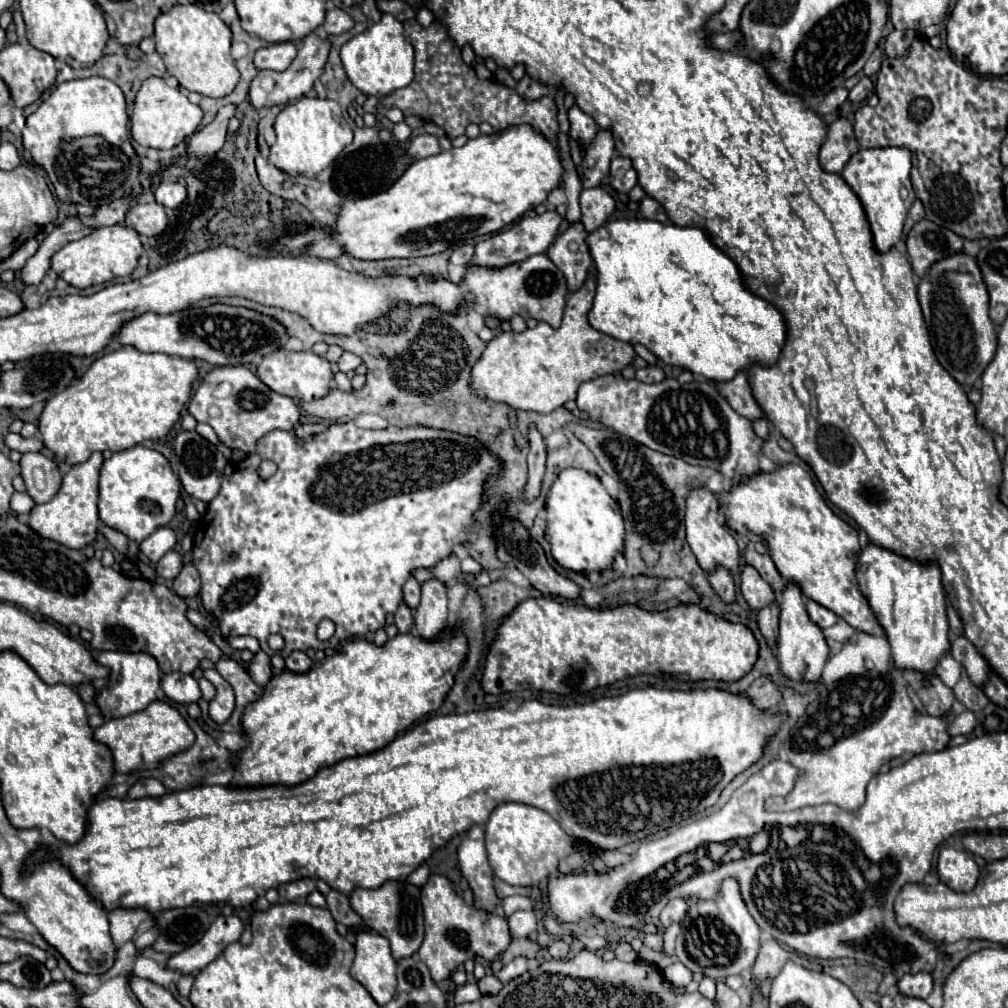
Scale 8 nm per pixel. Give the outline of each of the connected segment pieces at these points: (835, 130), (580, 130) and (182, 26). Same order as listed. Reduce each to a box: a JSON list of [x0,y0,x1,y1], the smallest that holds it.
[[819,118,859,174],[569,104,599,144],[155,4,239,98]]

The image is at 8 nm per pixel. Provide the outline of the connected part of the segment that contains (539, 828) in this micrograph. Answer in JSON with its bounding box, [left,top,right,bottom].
[485,804,575,886]

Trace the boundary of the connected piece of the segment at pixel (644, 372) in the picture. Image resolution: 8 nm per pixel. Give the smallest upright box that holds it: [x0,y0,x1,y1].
[637,366,665,384]

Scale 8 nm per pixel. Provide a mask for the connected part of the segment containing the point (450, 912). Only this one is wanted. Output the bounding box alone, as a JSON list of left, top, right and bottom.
[419,874,511,982]

